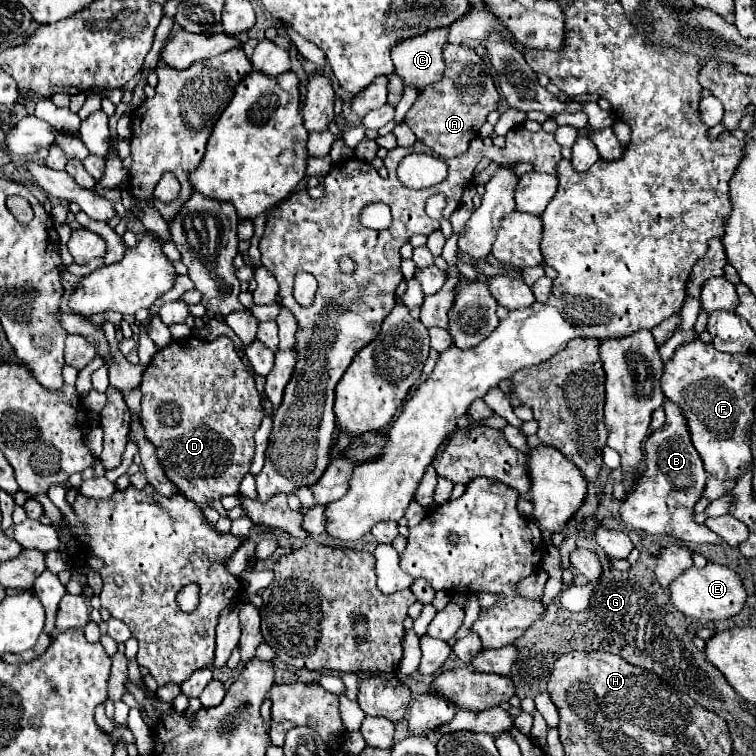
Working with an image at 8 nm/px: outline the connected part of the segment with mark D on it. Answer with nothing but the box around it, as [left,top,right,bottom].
[139,335,263,509]

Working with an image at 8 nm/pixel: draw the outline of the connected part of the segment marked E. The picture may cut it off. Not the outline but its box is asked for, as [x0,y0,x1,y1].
[669,563,745,621]

